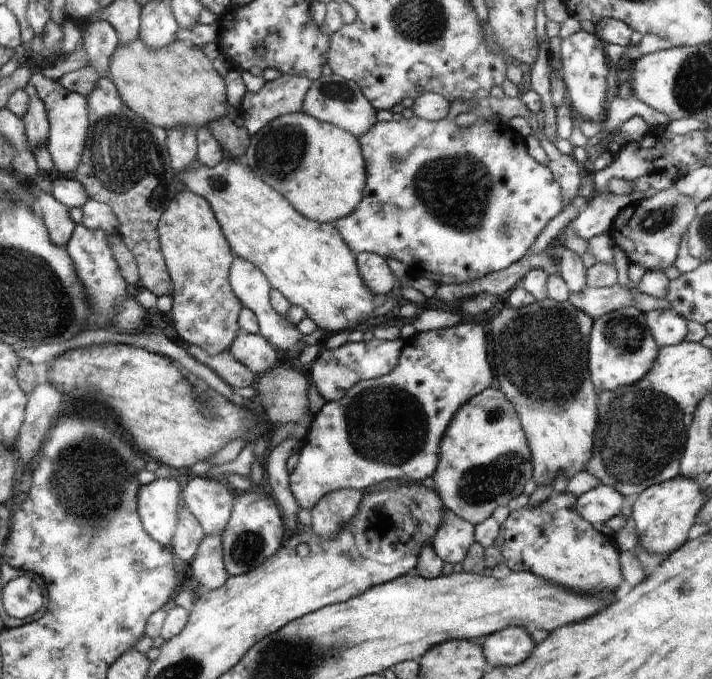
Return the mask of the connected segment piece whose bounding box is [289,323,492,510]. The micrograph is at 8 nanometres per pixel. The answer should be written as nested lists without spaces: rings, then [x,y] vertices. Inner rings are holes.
[[[461,323],[451,328],[416,333],[405,341],[398,366],[385,376],[358,382],[345,397],[326,401],[313,416],[310,429],[298,452],[298,463],[289,484],[300,509],[314,509],[326,494],[340,489],[366,490],[380,482],[406,479],[416,482],[437,473],[440,442],[461,407],[492,384],[486,360],[486,334],[476,324]]]

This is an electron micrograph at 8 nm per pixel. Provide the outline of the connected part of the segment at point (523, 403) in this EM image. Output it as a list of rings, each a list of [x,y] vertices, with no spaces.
[[[544,298],[540,301],[535,301],[534,304],[520,308],[518,310],[506,306],[500,310],[491,321],[488,322],[488,328],[491,330],[492,337],[492,355],[494,360],[494,370],[498,370],[496,374],[496,383],[499,389],[505,392],[506,398],[513,403],[514,408],[517,408],[519,418],[521,419],[522,429],[525,432],[528,440],[528,447],[530,448],[532,464],[534,464],[534,482],[536,486],[553,485],[555,478],[564,472],[569,479],[576,476],[576,474],[585,470],[586,465],[592,456],[592,446],[594,446],[594,432],[596,432],[596,424],[598,424],[598,394],[594,392],[593,380],[590,380],[588,374],[588,352],[589,340],[592,337],[593,319],[585,311],[578,310],[569,301],[562,303],[554,302],[554,300]]]

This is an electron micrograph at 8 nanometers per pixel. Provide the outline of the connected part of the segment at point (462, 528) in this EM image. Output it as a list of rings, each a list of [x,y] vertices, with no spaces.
[[[445,509],[442,512],[441,526],[434,534],[431,544],[443,563],[455,565],[465,561],[470,546],[475,541],[476,527],[449,509]]]

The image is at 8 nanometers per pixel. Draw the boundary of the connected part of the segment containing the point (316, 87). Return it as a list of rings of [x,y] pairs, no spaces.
[[[335,73],[316,78],[313,81],[313,86],[305,98],[303,111],[318,121],[332,124],[332,126],[350,132],[356,138],[366,134],[377,122],[377,111],[361,90],[360,84],[341,78],[340,75]]]

